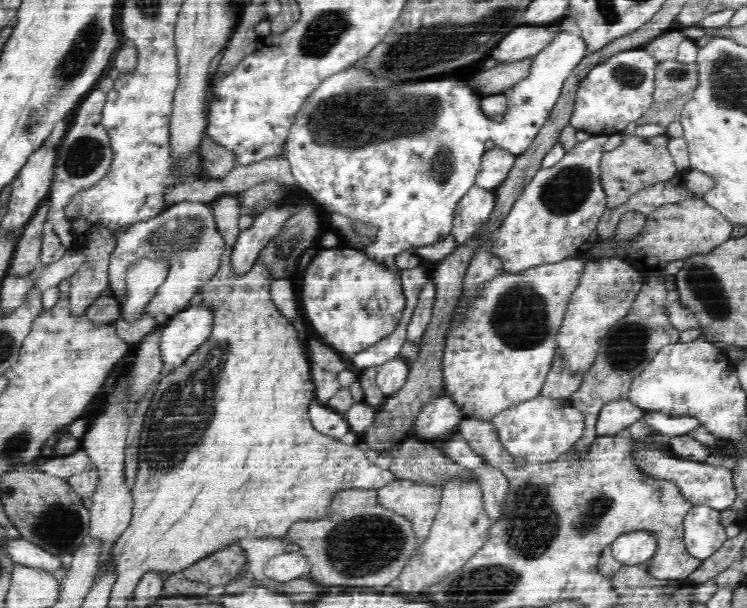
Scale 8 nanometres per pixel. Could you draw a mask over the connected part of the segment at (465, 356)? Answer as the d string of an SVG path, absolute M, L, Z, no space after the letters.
M586 258L566 259L536 265L522 272L502 272L482 281L470 304L460 311L445 337L442 350L442 376L445 394L452 398L464 418L491 421L499 412L540 395L555 360L555 341L565 318L569 298L580 282Z

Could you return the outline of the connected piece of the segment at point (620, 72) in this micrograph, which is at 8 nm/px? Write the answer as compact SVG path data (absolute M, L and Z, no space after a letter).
M644 48L625 49L597 64L578 83L570 125L590 135L620 133L630 122L646 114L653 104L658 61Z

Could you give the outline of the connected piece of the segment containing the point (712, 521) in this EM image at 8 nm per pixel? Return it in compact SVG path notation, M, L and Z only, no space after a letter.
M705 504L693 505L683 522L687 551L701 561L712 556L726 542L726 527L720 523L720 510Z

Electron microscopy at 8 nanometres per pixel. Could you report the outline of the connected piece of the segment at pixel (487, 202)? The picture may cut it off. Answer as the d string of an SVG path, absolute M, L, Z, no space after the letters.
M472 186L459 200L454 214L451 235L457 246L462 246L470 238L478 236L482 226L492 216L496 206L495 191L486 191L479 186Z

